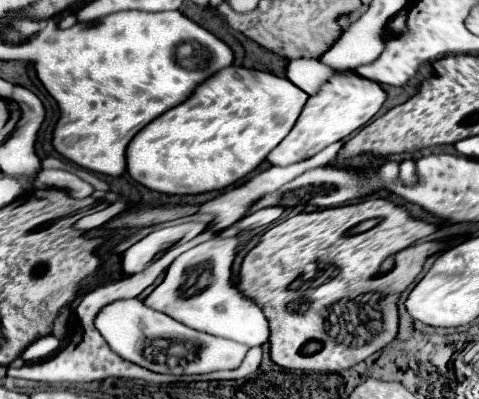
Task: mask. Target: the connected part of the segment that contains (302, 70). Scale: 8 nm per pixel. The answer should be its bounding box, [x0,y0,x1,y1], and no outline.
[286,59,337,95]

